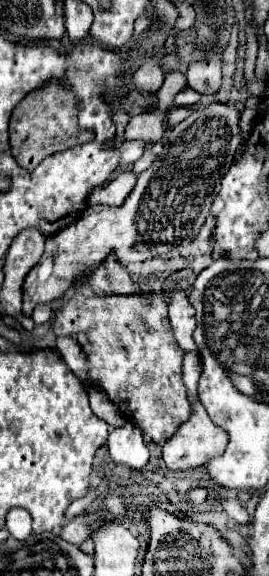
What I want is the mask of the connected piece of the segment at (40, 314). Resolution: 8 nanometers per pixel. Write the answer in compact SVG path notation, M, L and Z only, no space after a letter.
M48 304L37 305L32 313L32 318L36 324L48 322L53 316L53 311Z

